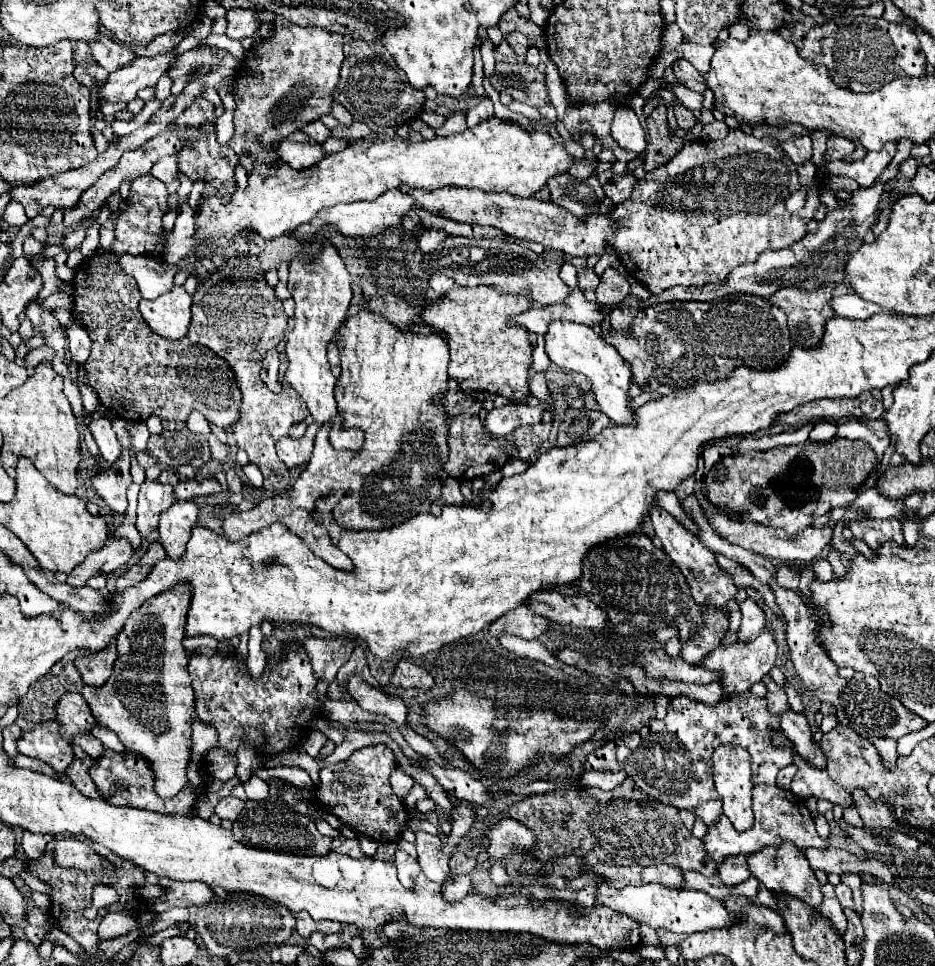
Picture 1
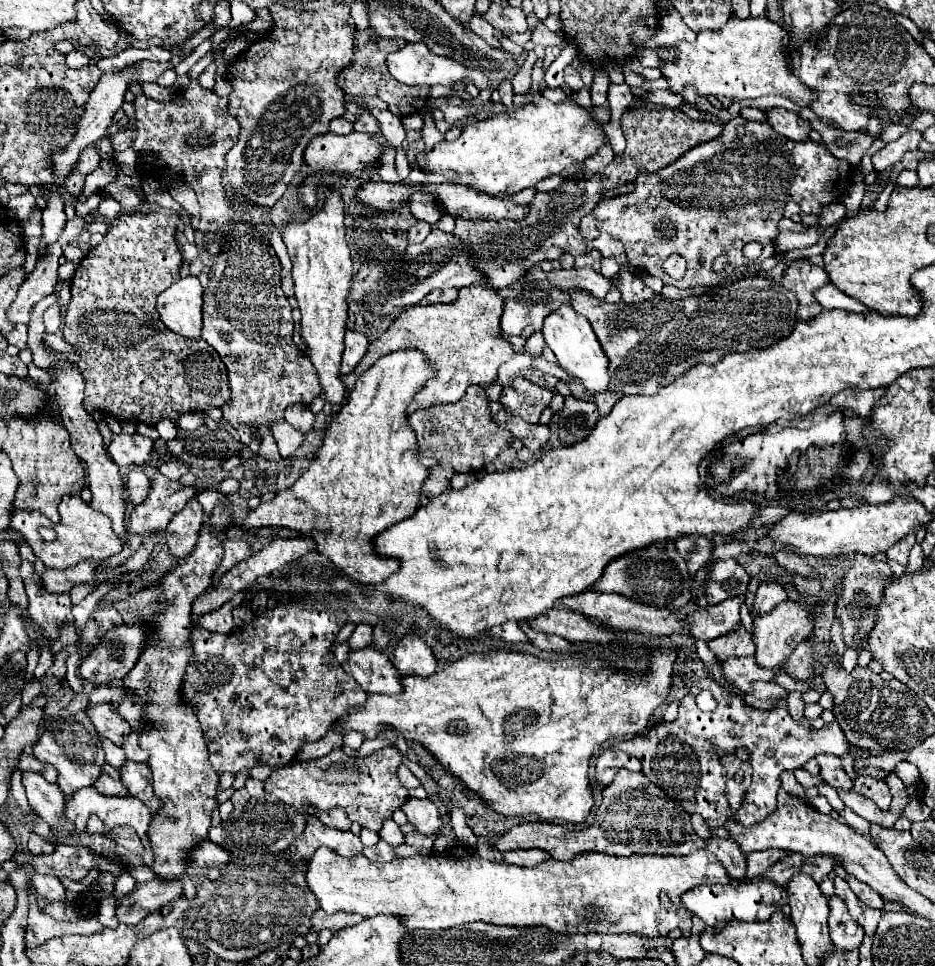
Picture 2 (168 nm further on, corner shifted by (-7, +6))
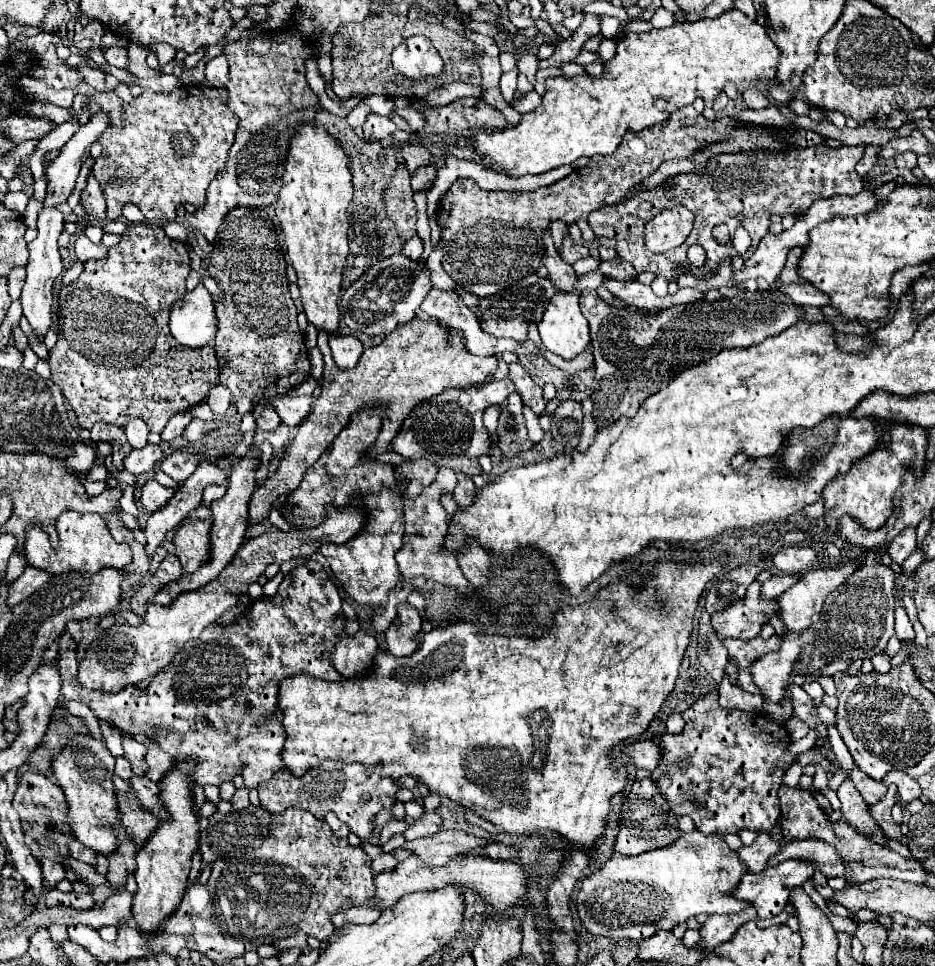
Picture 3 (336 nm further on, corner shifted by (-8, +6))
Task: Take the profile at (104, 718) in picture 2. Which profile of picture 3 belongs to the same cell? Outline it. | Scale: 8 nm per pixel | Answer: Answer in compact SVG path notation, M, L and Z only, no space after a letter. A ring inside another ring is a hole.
M122 734L122 746L124 746L124 758L130 760L134 774L146 774L146 746L140 744L132 734Z

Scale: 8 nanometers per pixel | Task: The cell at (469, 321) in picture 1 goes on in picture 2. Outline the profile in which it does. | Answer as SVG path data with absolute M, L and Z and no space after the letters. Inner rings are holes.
M485 286L461 288L459 298L453 304L415 306L401 312L389 330L369 344L369 350L357 368L351 374L341 376L347 394L353 390L351 386L357 382L357 378L379 358L399 348L415 348L425 354L427 364L433 366L437 374L429 378L427 384L415 394L407 410L415 412L443 402L459 402L471 384L489 386L497 376L497 368L513 356L511 344L499 336L499 314L503 314L503 300L499 298L497 290Z

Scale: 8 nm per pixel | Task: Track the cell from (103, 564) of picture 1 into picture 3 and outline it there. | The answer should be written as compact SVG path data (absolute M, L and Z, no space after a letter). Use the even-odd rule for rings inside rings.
M26 566L22 576L10 584L10 594L8 594L8 604L16 606L36 590L40 590L44 584L48 584L48 578L52 578L44 570L36 570L32 566Z

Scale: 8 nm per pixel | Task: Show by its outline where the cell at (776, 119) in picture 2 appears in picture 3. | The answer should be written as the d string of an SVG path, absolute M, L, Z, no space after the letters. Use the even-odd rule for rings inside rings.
M754 86L746 88L742 92L742 98L746 100L748 108L752 108L752 110L762 110L762 108L766 108L770 104L770 100L762 94L762 90L760 88L754 88Z

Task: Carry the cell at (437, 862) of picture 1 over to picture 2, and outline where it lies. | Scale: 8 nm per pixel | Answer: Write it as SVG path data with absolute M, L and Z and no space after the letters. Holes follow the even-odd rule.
M409 798L403 808L401 808L407 816L407 820L421 832L421 834L441 834L443 822L439 816L439 810L435 806L435 802L431 802L429 798L419 800L419 798Z

